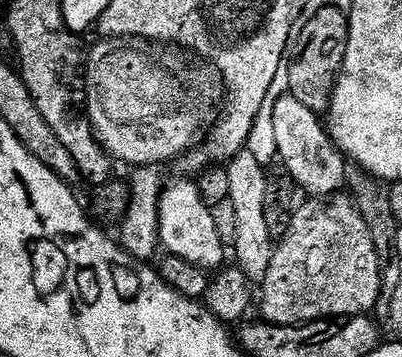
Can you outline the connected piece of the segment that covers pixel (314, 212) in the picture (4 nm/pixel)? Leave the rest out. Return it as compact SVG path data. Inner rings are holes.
M336 195L331 199L308 199L295 210L293 222L278 244L272 250L272 262L262 282L262 293L258 295L258 305L260 301L259 316L263 320L271 321L274 325L303 325L309 321L323 321L325 319L343 319L345 317L358 317L371 314L372 308L379 303L382 298L380 287L380 256L374 247L374 239L370 235L370 227L366 227L366 219L362 219L360 212L356 210L355 204L347 196Z

